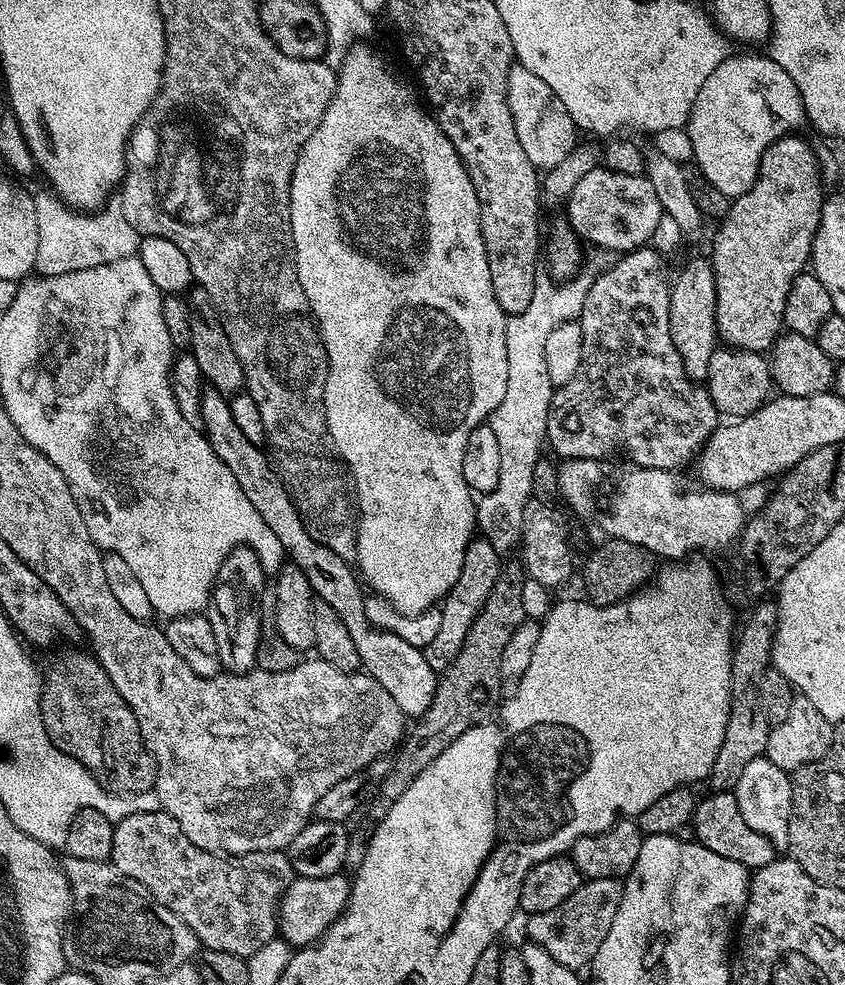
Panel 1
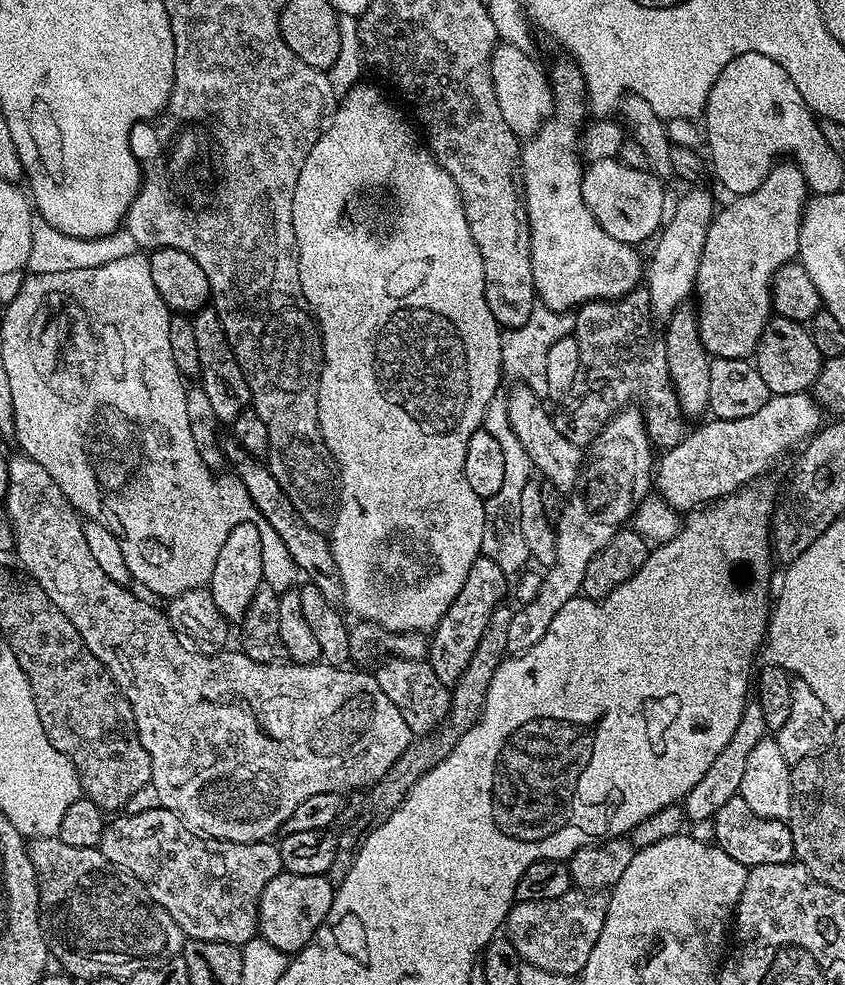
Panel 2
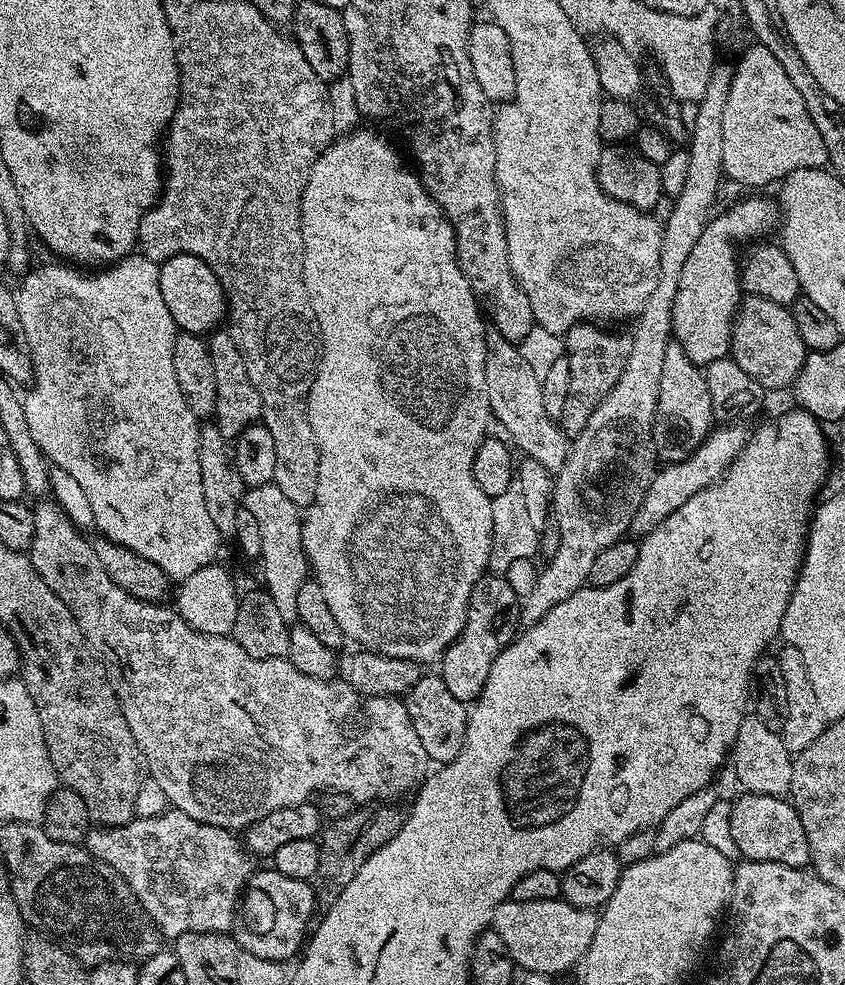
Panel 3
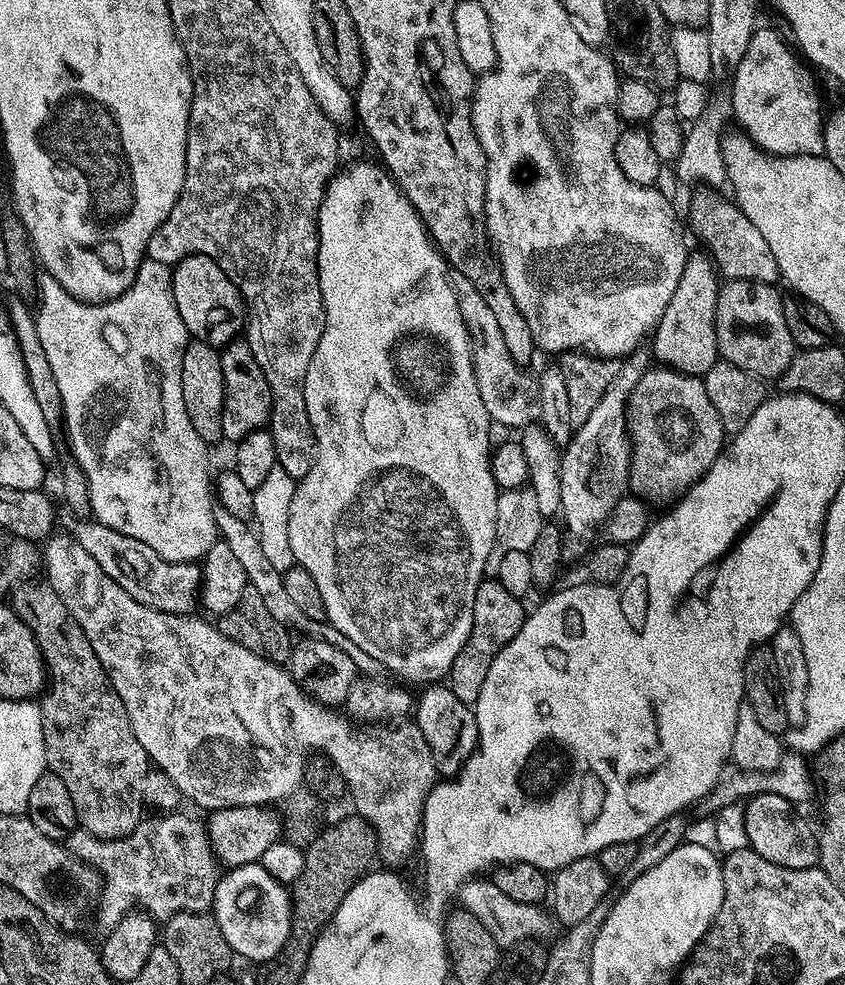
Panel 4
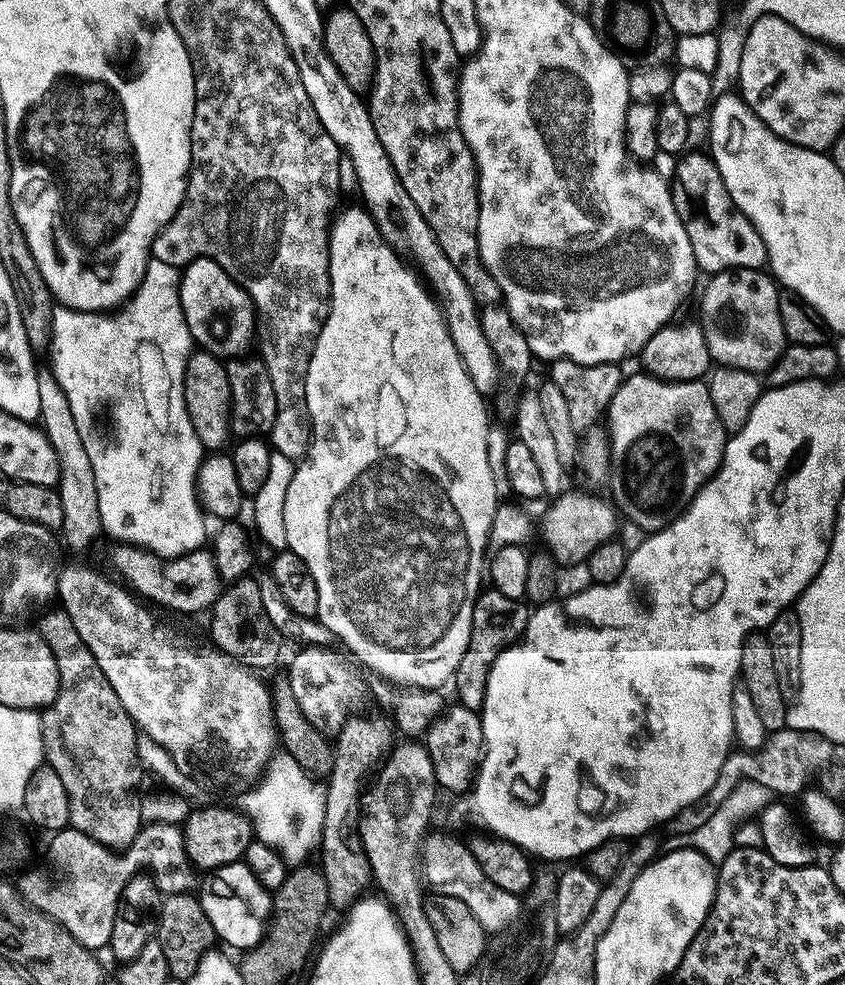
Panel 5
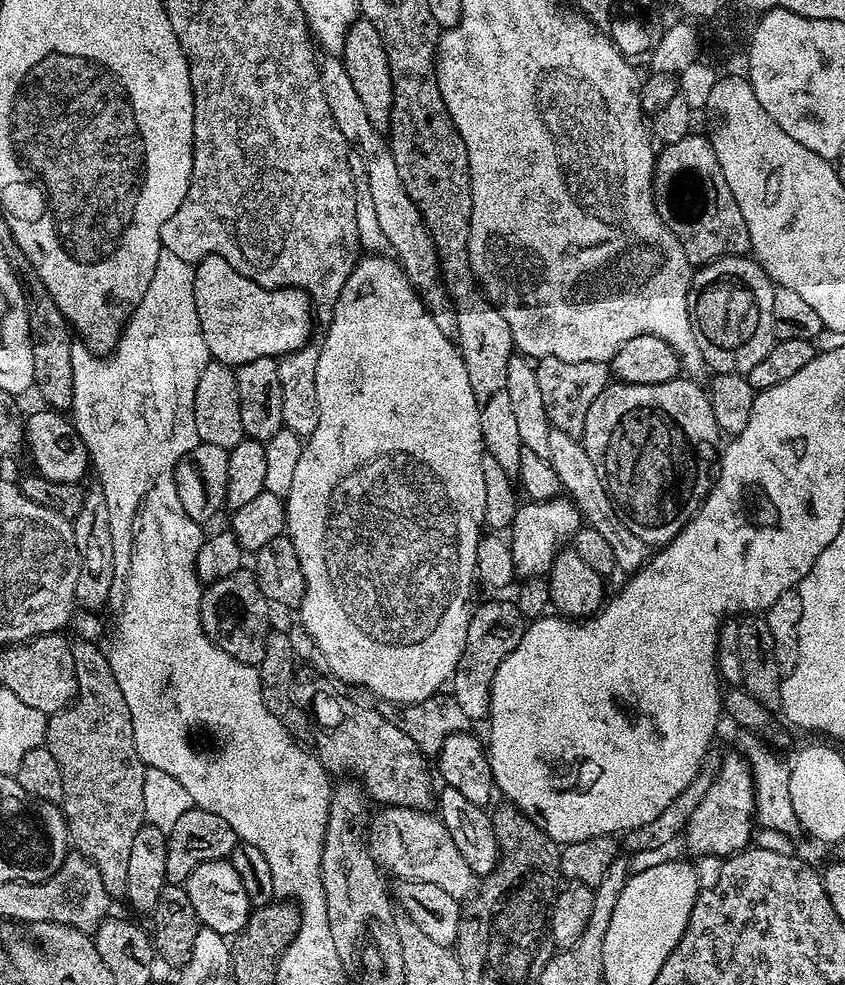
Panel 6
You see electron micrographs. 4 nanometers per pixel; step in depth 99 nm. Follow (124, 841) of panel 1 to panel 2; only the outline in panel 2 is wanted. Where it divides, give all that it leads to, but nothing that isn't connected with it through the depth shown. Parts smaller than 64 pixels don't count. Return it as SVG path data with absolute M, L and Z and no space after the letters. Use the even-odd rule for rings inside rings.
M261 842L244 844L244 866L240 870L240 880L244 880L242 888L234 888L232 894L228 890L220 890L220 900L216 900L212 890L206 890L206 882L200 872L194 878L184 878L184 888L166 890L160 894L160 900L180 918L182 926L190 930L190 938L194 940L209 940L210 942L247 942L257 935L260 919L260 899L262 890L266 890L266 882L279 876L282 871L280 849L275 843ZM236 902L236 904L234 904ZM240 902L240 904L238 904ZM190 926L190 928L188 928ZM194 926L194 928L192 928Z

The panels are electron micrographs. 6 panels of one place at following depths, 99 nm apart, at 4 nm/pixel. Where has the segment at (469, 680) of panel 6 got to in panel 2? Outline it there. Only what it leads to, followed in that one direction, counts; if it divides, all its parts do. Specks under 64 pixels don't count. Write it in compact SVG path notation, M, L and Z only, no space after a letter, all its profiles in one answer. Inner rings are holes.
M483 554L477 556L470 566L466 582L462 584L462 590L453 599L447 614L440 620L439 627L430 638L426 662L434 670L434 674L438 674L438 682L455 686L462 678L490 626L492 615L505 603L504 595L507 592L509 595L510 576L490 557Z

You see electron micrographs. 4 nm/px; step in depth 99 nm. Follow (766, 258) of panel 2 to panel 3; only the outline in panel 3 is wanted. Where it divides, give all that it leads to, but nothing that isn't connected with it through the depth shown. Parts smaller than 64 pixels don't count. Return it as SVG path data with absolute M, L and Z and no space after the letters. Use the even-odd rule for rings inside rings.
M748 196L733 208L718 212L702 230L698 246L690 250L690 258L686 258L686 266L682 266L682 278L678 278L678 294L674 294L672 334L675 343L686 350L690 362L701 366L725 359L732 346L732 324L736 321L736 309L742 299L742 264L738 256L736 260L736 247L767 237L764 235L772 227L772 231L777 227L782 216L777 201L767 200L764 196Z

